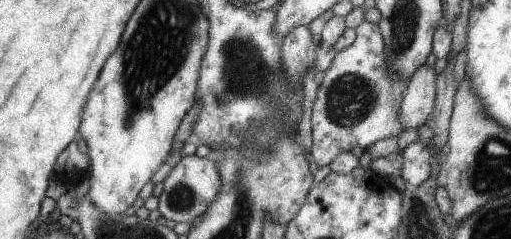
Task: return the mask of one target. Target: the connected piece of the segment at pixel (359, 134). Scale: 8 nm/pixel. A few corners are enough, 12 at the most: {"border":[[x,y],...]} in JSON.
{"border":[[378,26],[334,53],[310,115],[318,168],[402,131],[409,79]]}

